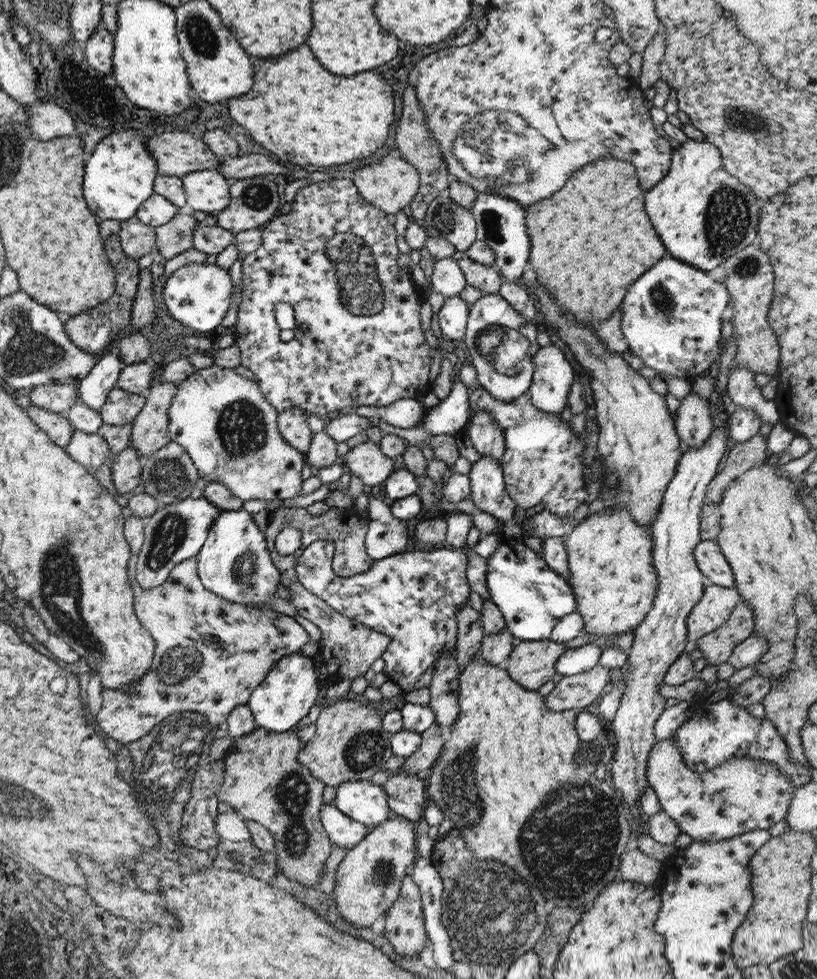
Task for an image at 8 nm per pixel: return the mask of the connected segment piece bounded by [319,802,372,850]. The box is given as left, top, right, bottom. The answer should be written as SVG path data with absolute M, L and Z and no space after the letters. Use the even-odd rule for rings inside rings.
M333 802L321 805L319 818L331 844L339 848L349 850L372 831L370 827L345 816Z

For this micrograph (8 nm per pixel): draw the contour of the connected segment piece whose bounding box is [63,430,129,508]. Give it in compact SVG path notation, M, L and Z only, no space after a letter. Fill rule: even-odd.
M74 430L69 442L63 448L72 459L83 465L87 472L108 490L113 501L117 501L121 508L126 506L129 495L115 490L111 474L113 454L110 454L109 447L103 438L97 433L87 434Z

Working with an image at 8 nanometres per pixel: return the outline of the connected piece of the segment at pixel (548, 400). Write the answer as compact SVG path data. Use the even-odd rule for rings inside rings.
M554 345L539 347L532 363L531 382L527 393L538 409L557 416L566 404L573 371L561 350Z

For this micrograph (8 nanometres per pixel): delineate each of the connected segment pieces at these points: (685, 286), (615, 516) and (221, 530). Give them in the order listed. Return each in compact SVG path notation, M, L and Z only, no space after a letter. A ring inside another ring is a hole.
M665 253L651 268L647 269L647 272L643 276L639 276L629 288L627 288L627 294L623 298L623 306L621 306L621 330L625 341L627 341L628 350L635 354L637 358L642 362L643 366L648 366L650 369L655 370L665 376L675 376L675 378L684 378L689 383L693 383L695 376L701 374L704 370L707 370L712 363L719 363L719 355L723 350L719 348L719 328L721 328L721 319L727 313L727 299L728 295L725 285L720 281L715 281L713 278L707 276L707 271L703 269L695 268L690 264L677 260L669 253Z
M623 509L597 511L587 515L576 524L565 538L564 550L567 558L567 584L575 597L575 614L583 620L583 635L609 636L617 632L634 629L651 610L657 591L657 574L651 564L652 534L650 525L638 525Z
M220 511L195 556L197 578L205 590L223 600L247 606L265 605L279 586L279 571L271 563L267 548L265 535L253 523L249 512Z

